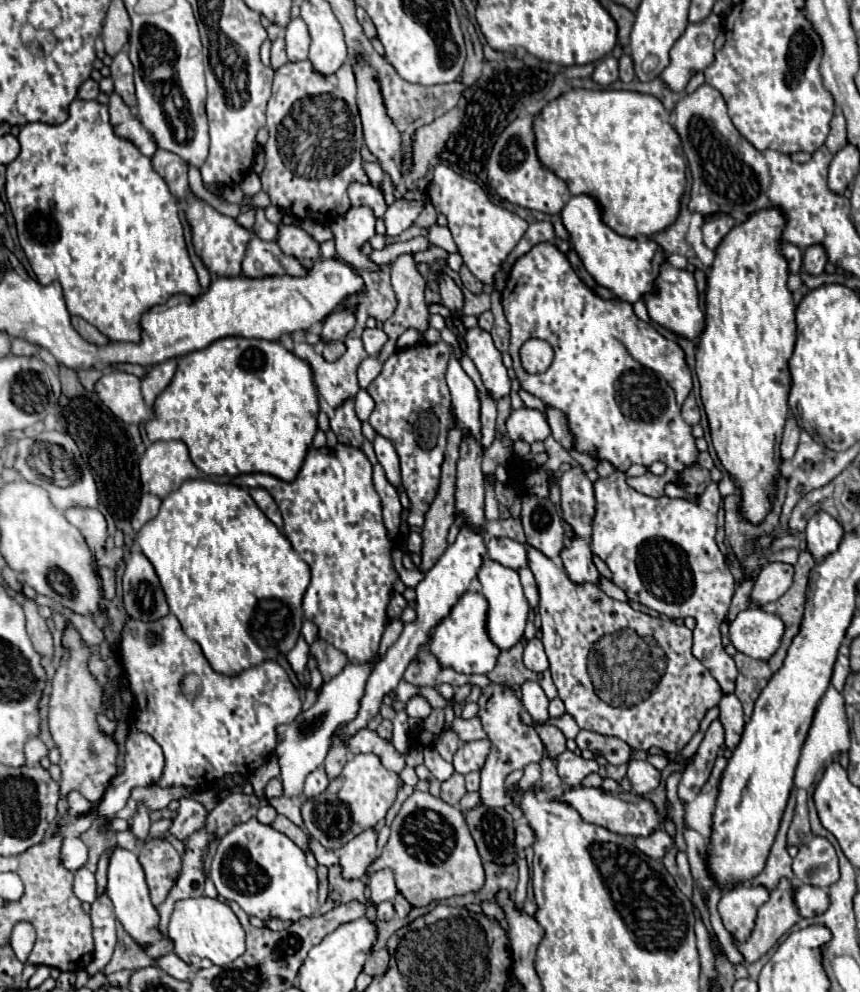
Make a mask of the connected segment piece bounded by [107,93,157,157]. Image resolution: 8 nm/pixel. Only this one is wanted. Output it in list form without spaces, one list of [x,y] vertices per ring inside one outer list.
[[[111,93],[107,107],[109,107],[113,131],[119,137],[131,141],[143,155],[151,157],[155,153],[157,145],[155,145],[153,137],[147,133],[147,129],[143,129],[143,123],[135,115],[135,111],[129,105],[125,105],[117,93]]]

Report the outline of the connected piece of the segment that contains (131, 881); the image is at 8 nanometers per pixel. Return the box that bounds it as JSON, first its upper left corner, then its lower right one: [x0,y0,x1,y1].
[107,847,173,959]

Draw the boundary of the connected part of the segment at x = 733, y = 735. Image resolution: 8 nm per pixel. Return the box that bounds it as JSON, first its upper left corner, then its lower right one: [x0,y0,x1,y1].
[719,695,745,751]

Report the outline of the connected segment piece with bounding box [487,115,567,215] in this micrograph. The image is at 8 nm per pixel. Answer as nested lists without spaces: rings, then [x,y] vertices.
[[[527,115],[523,119],[515,119],[507,129],[499,135],[487,167],[487,179],[489,185],[497,191],[497,195],[513,205],[543,211],[543,213],[561,213],[567,201],[567,185],[563,179],[559,179],[555,173],[541,167],[535,151],[535,139],[533,139],[533,115]]]

